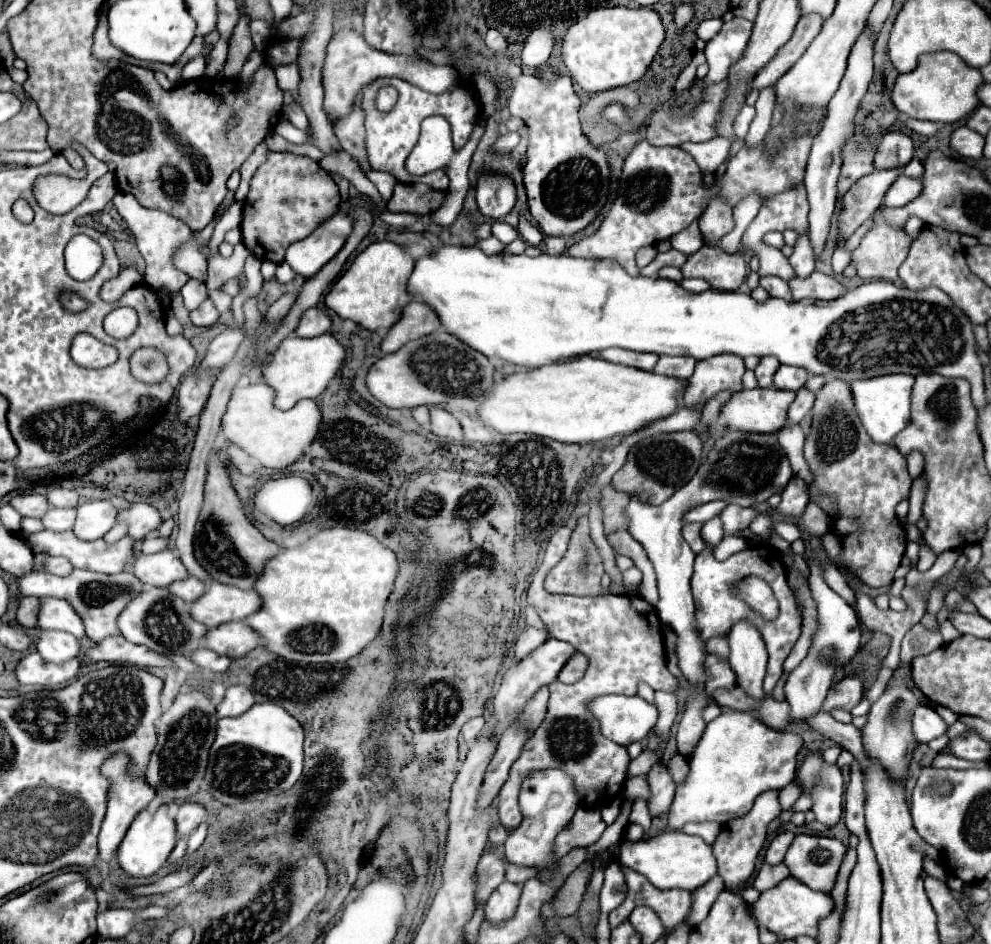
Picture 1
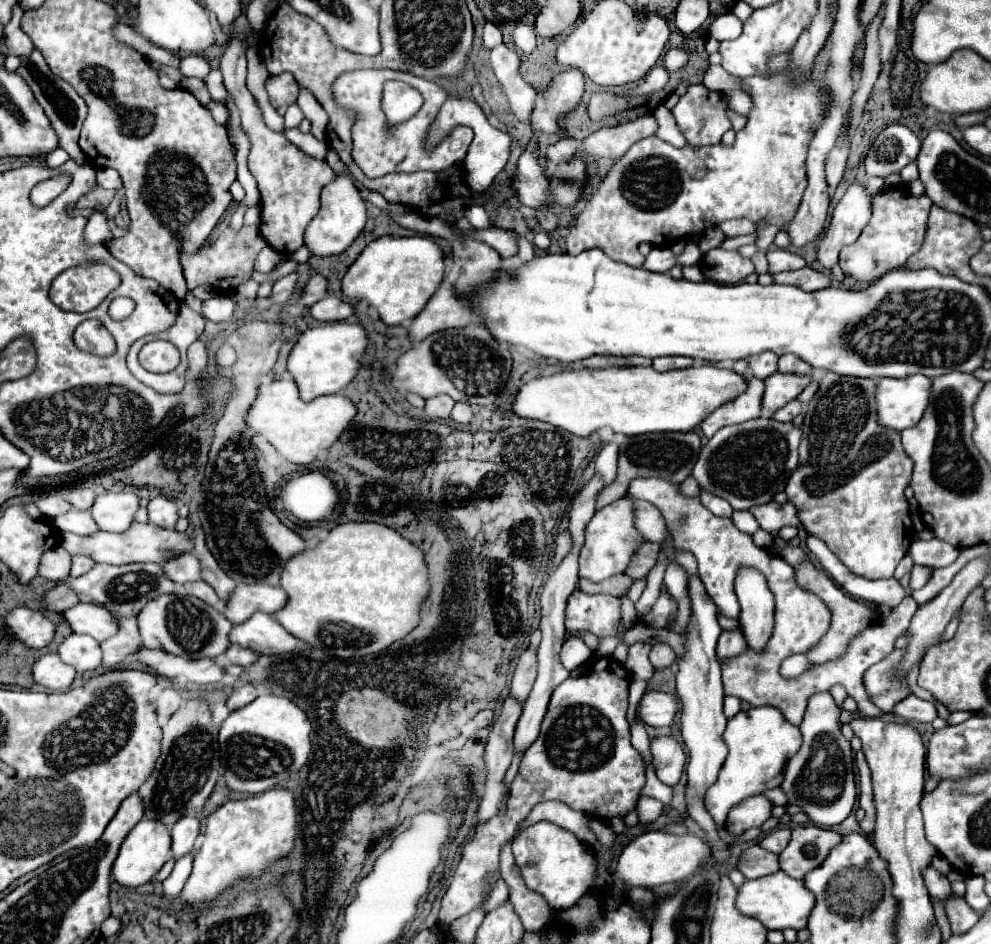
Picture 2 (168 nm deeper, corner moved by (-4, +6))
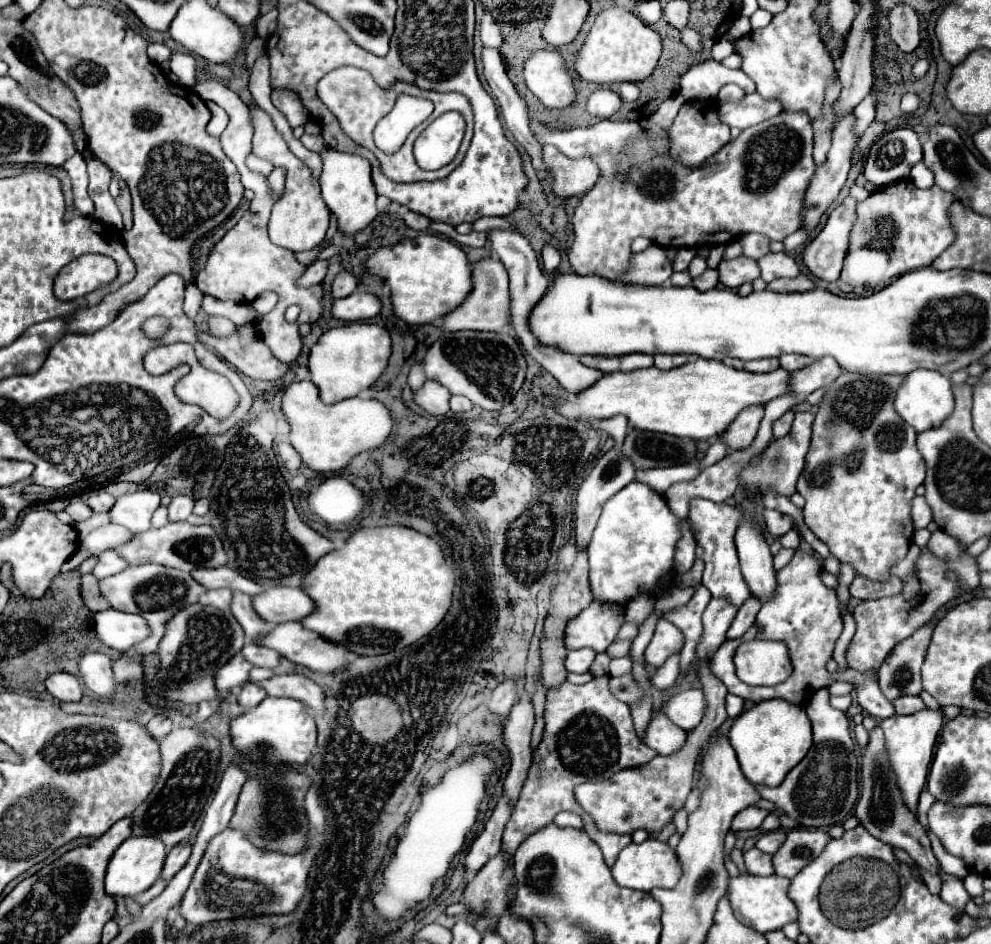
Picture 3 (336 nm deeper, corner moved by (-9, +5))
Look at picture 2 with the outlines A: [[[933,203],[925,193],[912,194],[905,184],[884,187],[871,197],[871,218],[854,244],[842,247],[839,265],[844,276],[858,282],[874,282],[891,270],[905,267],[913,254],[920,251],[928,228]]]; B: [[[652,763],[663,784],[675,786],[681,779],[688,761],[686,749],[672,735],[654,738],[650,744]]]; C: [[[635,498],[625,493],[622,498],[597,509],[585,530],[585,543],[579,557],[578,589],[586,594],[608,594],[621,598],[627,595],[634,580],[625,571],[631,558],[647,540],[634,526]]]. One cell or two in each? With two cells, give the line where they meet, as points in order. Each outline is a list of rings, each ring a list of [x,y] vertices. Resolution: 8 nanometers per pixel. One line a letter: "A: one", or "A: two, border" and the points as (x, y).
A: one
B: one
C: two, border (624, 573), (615, 573), (597, 582), (585, 577), (579, 578)

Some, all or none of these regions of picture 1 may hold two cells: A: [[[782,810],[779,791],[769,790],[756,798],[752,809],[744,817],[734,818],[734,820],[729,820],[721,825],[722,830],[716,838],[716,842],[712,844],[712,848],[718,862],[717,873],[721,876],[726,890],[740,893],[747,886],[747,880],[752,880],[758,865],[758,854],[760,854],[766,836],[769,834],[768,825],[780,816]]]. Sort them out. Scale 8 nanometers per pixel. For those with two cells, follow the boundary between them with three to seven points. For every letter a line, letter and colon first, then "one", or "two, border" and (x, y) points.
A: one

